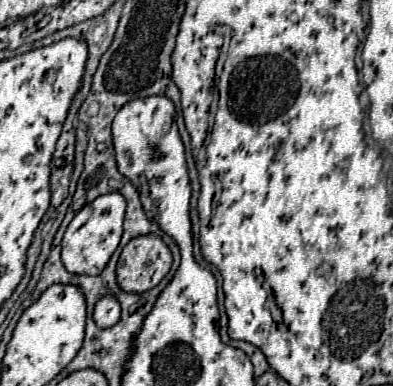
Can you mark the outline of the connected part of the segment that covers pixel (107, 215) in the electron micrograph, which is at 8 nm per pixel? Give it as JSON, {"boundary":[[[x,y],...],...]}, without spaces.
{"boundary":[[[110,192],[110,194],[98,196],[94,202],[86,204],[74,216],[74,220],[68,224],[62,238],[62,262],[68,272],[74,272],[74,274],[100,274],[102,272],[122,238],[124,210],[126,210],[124,196],[118,192]]]}

